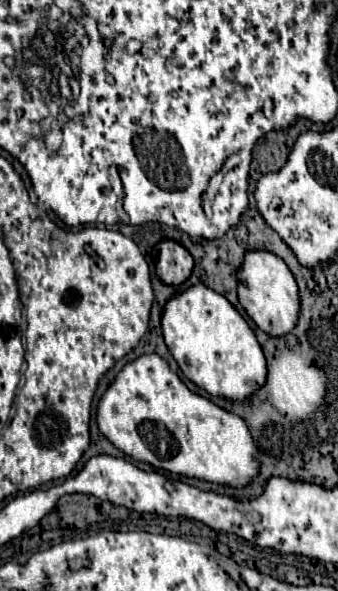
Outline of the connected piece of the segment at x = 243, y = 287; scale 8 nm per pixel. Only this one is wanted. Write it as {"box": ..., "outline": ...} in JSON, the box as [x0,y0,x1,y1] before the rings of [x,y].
{"box":[237,250,299,336],"outline":[[[247,250],[237,270],[237,296],[247,316],[269,336],[287,334],[299,316],[299,294],[295,278],[283,258],[269,250]]]}

